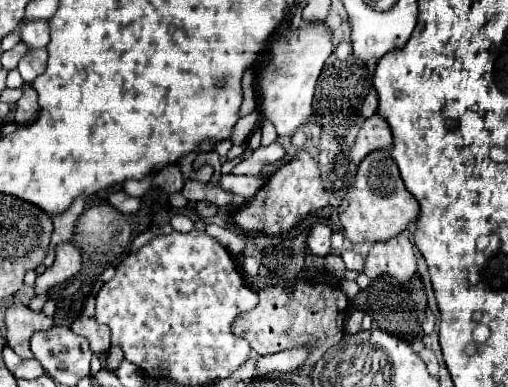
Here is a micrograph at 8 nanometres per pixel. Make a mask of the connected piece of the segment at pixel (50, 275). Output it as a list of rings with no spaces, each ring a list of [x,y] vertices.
[[[63,243],[57,247],[55,263],[37,277],[35,295],[47,295],[55,285],[71,279],[81,271],[81,253],[73,243]]]

